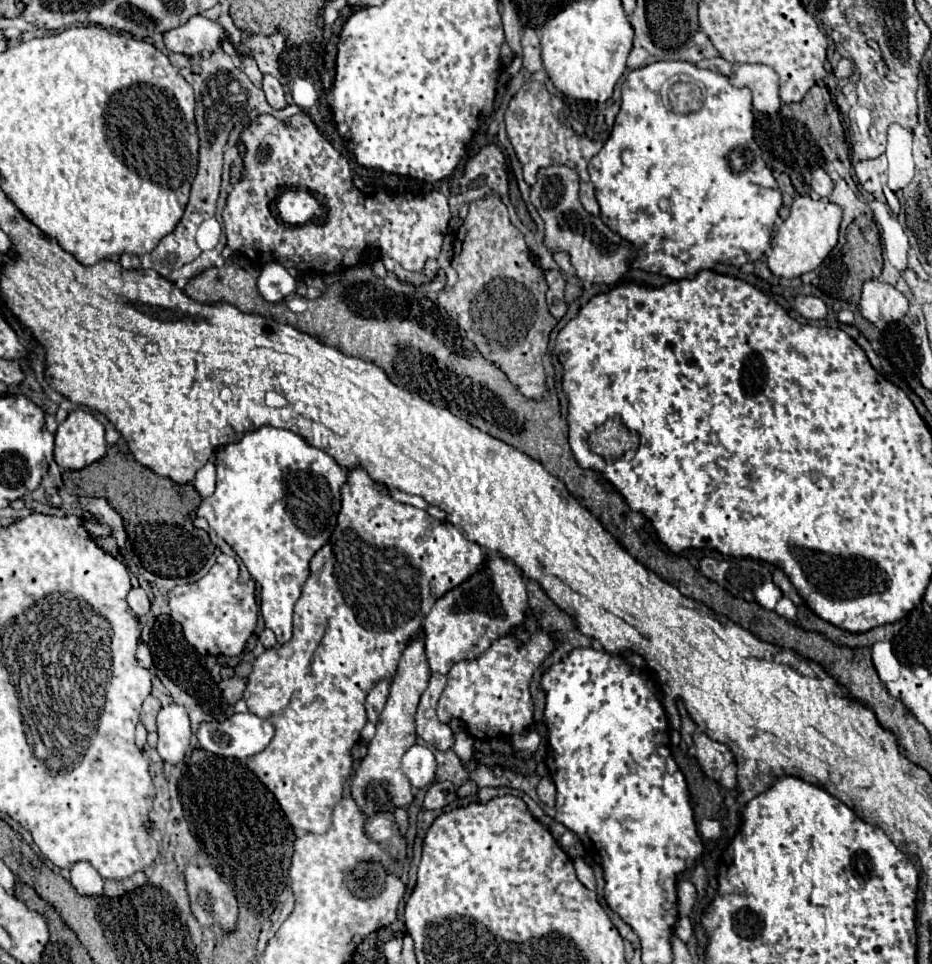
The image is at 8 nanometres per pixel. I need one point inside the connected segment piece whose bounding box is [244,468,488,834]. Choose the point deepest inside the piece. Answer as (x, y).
(370, 586)

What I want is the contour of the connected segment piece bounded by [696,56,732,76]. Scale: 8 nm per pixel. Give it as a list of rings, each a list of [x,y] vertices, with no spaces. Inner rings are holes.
[[[720,56],[708,58],[708,60],[700,60],[696,66],[698,66],[698,68],[712,70],[712,72],[720,72],[720,74],[724,74],[724,76],[730,76],[730,74],[732,74],[732,66],[730,66],[724,58],[720,58]]]

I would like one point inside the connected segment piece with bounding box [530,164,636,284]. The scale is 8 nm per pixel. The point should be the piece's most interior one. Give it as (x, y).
(599, 255)

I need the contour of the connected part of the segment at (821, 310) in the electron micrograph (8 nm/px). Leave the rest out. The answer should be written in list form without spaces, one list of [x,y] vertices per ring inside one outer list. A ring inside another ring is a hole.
[[[796,296],[792,306],[806,320],[820,320],[826,316],[826,304],[814,296]]]

